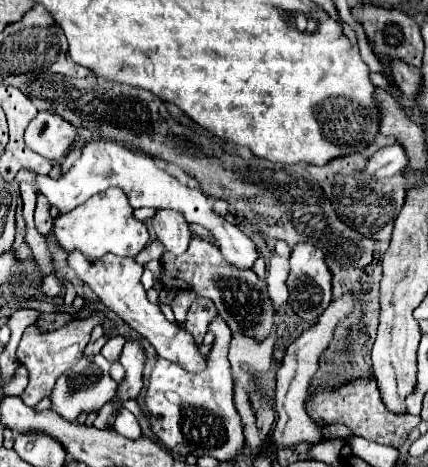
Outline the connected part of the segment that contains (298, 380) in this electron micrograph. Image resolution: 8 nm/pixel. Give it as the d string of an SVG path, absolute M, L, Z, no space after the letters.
M349 292L347 296L341 296L339 300L335 300L319 318L319 322L305 330L285 352L285 358L281 362L281 368L277 370L277 396L275 396L275 412L277 412L277 428L273 432L273 442L277 444L277 448L281 448L283 444L295 444L301 440L319 440L321 434L317 430L317 426L313 424L313 420L309 418L309 414L305 412L305 394L307 388L311 384L311 378L317 372L317 362L319 362L319 354L327 348L327 344L331 342L333 330L339 324L341 318L347 318L353 312L353 304L357 302L357 294Z

